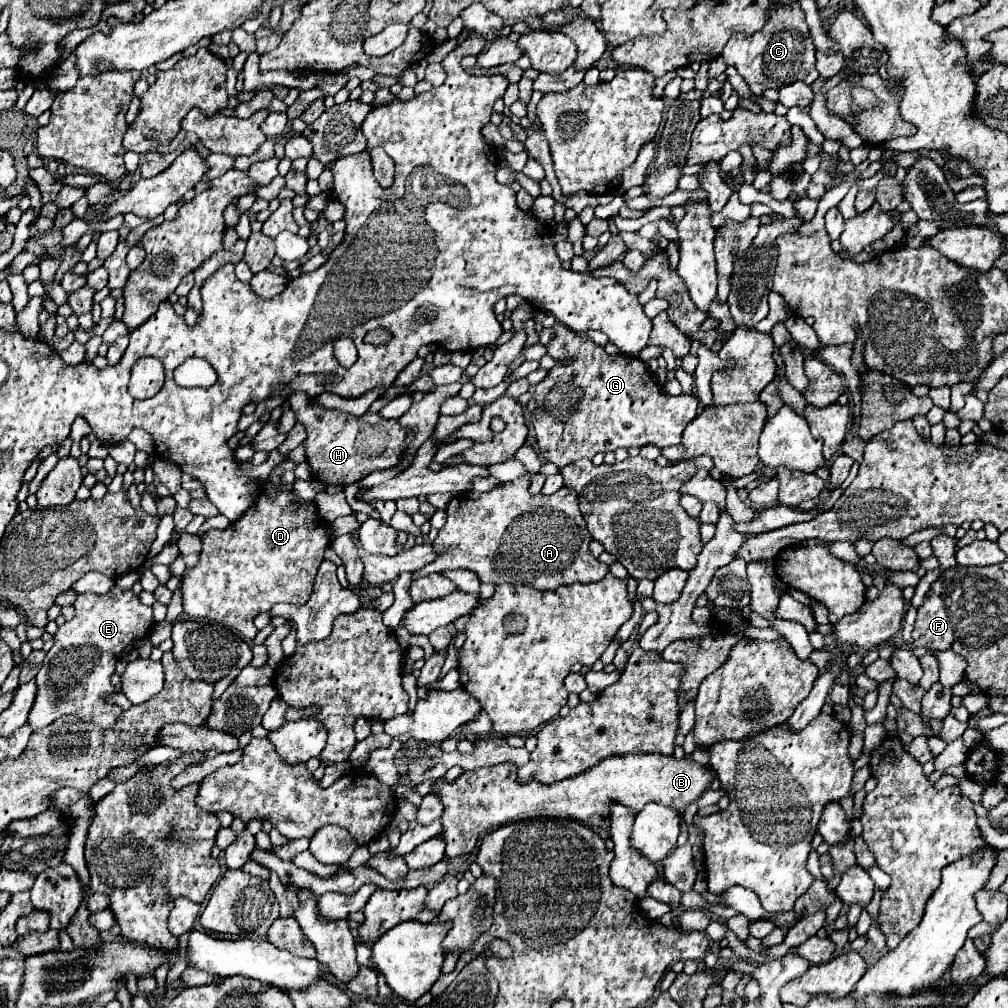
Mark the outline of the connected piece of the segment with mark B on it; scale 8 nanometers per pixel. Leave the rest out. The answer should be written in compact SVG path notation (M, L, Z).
M625 755L625 757L607 757L603 763L595 765L589 771L579 773L573 779L565 779L565 781L557 781L553 785L541 785L541 783L517 783L515 781L515 765L513 763L499 763L499 765L491 765L491 767L481 767L475 771L463 771L455 781L447 781L445 777L437 779L433 783L431 793L439 795L439 799L445 805L445 811L441 815L443 823L443 839L447 841L447 857L457 857L457 855L465 855L471 853L471 849L475 847L475 843L479 841L479 837L487 835L493 829L499 829L501 825L509 825L515 821L530 819L534 817L555 817L556 819L573 819L581 825L589 825L589 827L601 827L601 829L609 829L609 809L607 803L609 801L621 801L629 807L633 807L635 811L641 811L649 801L657 801L661 805L669 805L673 809L683 811L689 803L693 803L695 799L699 799L703 795L703 791L707 791L715 779L715 771L707 765L699 765L691 759L677 759L673 755Z

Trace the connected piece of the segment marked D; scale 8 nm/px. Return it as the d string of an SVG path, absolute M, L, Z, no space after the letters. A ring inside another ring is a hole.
M285 487L275 501L261 495L249 511L227 529L201 533L201 553L195 567L185 569L181 581L183 613L195 621L217 621L245 639L255 639L253 619L275 603L307 603L317 567L329 539L313 539L313 531L325 523L313 507L293 511L289 507L297 497Z

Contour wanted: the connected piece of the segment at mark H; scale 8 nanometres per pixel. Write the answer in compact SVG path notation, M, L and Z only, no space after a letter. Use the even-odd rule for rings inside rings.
M294 393L288 397L297 421L307 428L303 447L311 473L317 481L323 481L325 485L351 485L377 469L389 469L399 463L405 449L407 431L399 425L397 419L385 421L377 413L353 417L335 410L321 409L313 405L312 400L305 393Z

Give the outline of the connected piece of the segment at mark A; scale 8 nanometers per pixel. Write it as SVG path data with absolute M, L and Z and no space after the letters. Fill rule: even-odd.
M523 445L515 453L515 459L527 469L527 473L521 475L519 479L503 483L487 493L463 491L449 501L447 523L443 529L439 529L433 541L433 551L437 553L437 559L427 563L423 569L417 569L413 573L413 579L427 577L431 573L443 573L447 569L469 569L477 573L481 583L531 585L541 591L553 591L561 585L571 585L577 581L595 583L595 581L601 581L609 573L609 567L601 563L597 557L593 557L589 551L591 535L587 529L587 515L581 513L579 509L577 493L573 493L573 489L561 487L553 495L531 495L529 483L531 483L531 477L541 468L542 461L531 445Z

